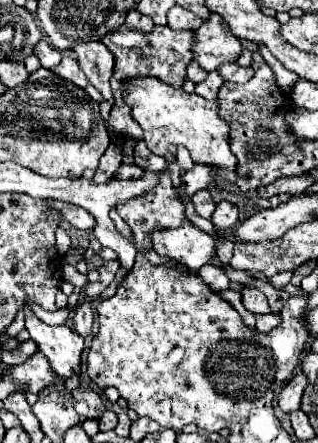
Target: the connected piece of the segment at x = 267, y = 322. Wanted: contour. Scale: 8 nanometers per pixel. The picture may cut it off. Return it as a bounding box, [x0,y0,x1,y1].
[254,313,280,333]

